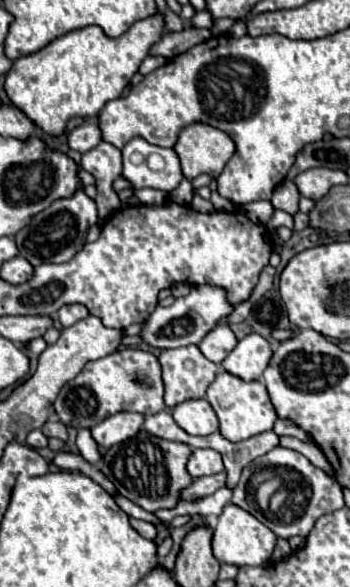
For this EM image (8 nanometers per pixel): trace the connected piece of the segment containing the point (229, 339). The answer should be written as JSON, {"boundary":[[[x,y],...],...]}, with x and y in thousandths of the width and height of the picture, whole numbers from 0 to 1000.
{"boundary":[[[649,552],[620,555],[609,566],[597,566],[597,572],[586,572],[586,579],[569,586],[569,596],[614,620],[631,620],[631,613],[677,589],[677,576],[660,566],[660,559]]]}

